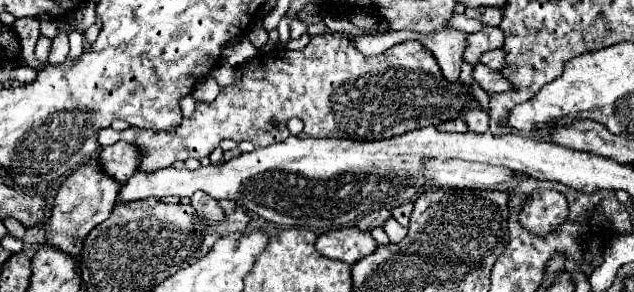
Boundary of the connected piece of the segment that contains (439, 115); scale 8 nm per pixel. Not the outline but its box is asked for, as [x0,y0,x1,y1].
[98,33,476,173]

